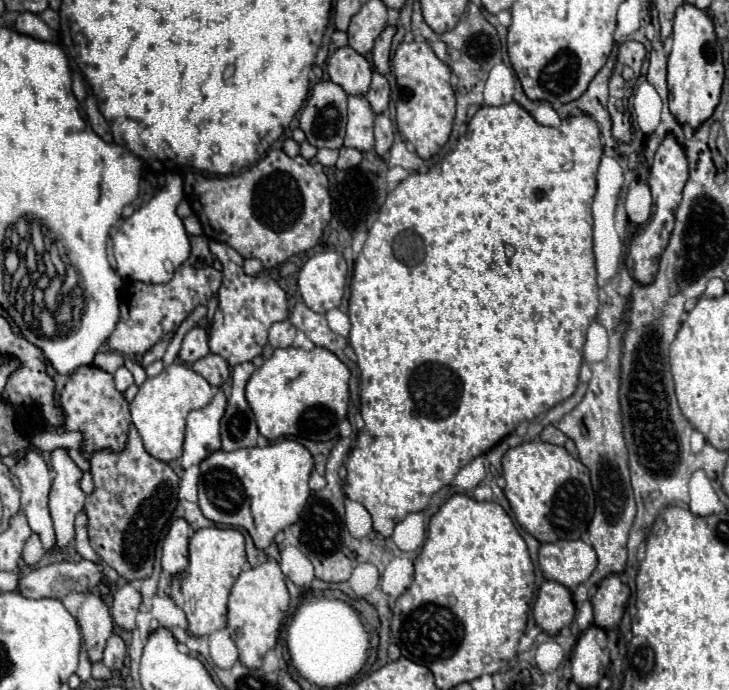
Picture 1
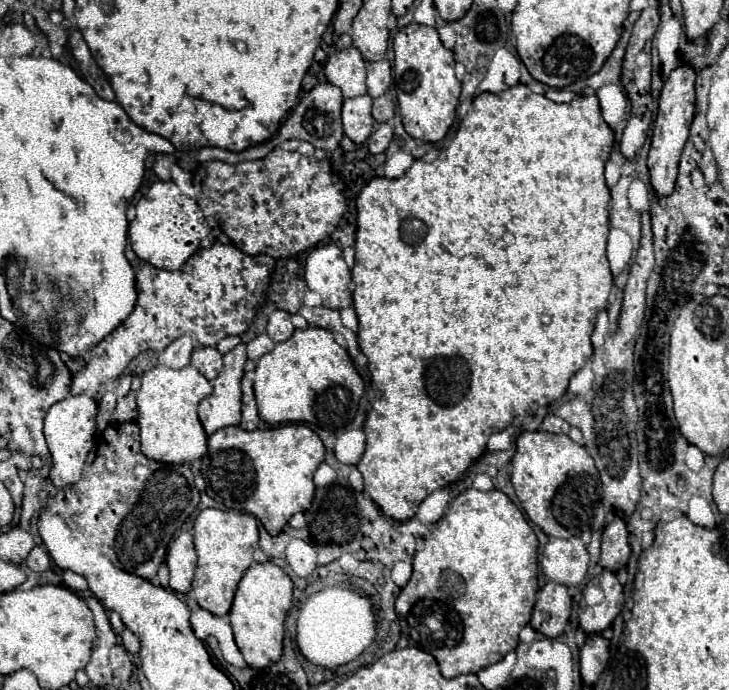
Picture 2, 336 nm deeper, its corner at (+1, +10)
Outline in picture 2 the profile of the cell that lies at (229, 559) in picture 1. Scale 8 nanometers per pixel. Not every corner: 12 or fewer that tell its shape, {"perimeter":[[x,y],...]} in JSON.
{"perimeter":[[203,510],[193,524],[189,594],[227,616],[253,562],[251,514]]}

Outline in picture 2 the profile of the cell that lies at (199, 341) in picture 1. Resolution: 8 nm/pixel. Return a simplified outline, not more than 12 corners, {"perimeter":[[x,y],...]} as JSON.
{"perimeter":[[187,334],[175,338],[163,352],[161,364],[185,368],[191,364],[195,340]]}

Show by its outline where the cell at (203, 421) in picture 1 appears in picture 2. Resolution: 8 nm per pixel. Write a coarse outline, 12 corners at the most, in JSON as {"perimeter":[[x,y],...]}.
{"perimeter":[[245,346],[223,356],[213,392],[197,408],[207,436],[241,420]]}

